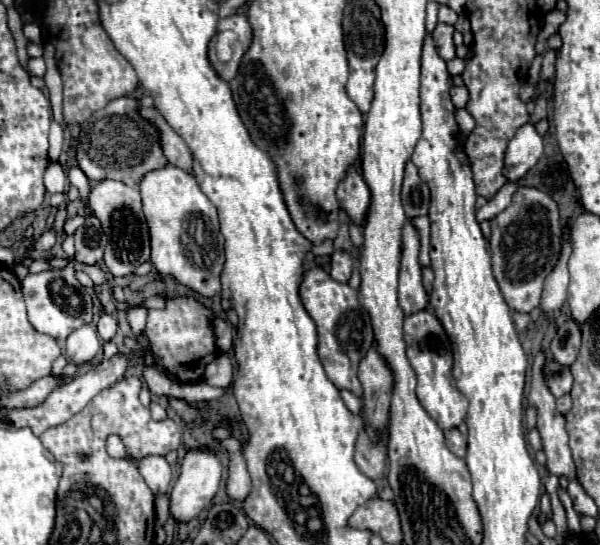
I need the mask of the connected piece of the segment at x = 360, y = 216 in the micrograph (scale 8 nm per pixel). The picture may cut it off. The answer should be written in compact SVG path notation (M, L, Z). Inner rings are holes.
M348 166L346 176L338 184L336 196L338 196L340 206L348 212L350 220L362 226L366 210L368 210L368 202L370 202L370 190L364 178L358 174L356 166Z

